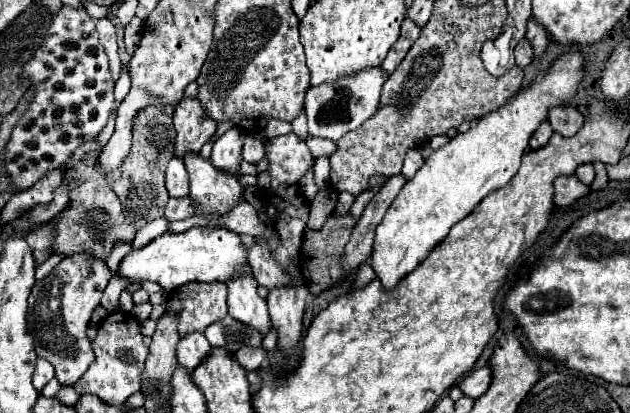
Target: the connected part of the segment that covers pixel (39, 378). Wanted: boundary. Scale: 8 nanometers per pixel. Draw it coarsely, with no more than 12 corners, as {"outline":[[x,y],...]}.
{"outline":[[37,360],[33,372],[33,386],[41,388],[53,378],[53,366]]}

